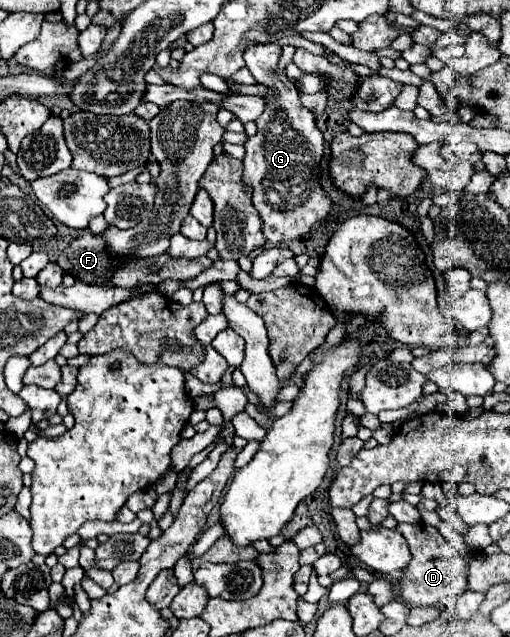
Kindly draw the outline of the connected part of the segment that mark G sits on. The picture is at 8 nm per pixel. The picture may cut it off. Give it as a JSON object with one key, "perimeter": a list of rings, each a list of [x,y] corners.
{"perimeter":[[[275,43],[255,45],[245,51],[245,63],[257,85],[267,87],[265,111],[255,121],[257,133],[245,143],[243,181],[253,185],[253,205],[263,219],[263,235],[269,245],[287,243],[309,233],[309,229],[327,219],[335,203],[319,185],[319,161],[323,159],[323,135],[315,127],[315,117],[299,101],[299,91],[285,73],[277,73],[281,49]]]}

